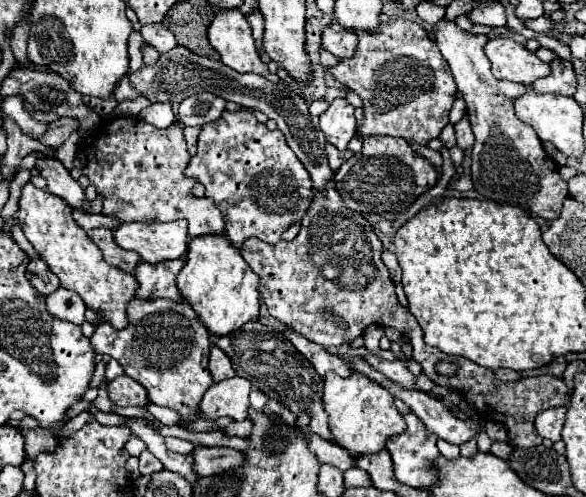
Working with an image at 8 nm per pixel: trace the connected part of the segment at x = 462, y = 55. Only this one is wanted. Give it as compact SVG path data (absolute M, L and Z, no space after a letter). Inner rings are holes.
M440 20L434 38L442 56L450 64L458 90L468 106L468 116L476 136L470 152L474 190L492 202L522 206L544 220L556 220L562 202L568 196L568 186L560 178L556 162L542 148L540 138L536 140L532 126L520 122L512 110L512 98L524 94L528 88L516 86L514 82L494 80L490 62L484 54L484 44L488 42L486 36L472 36L460 30L454 22Z

